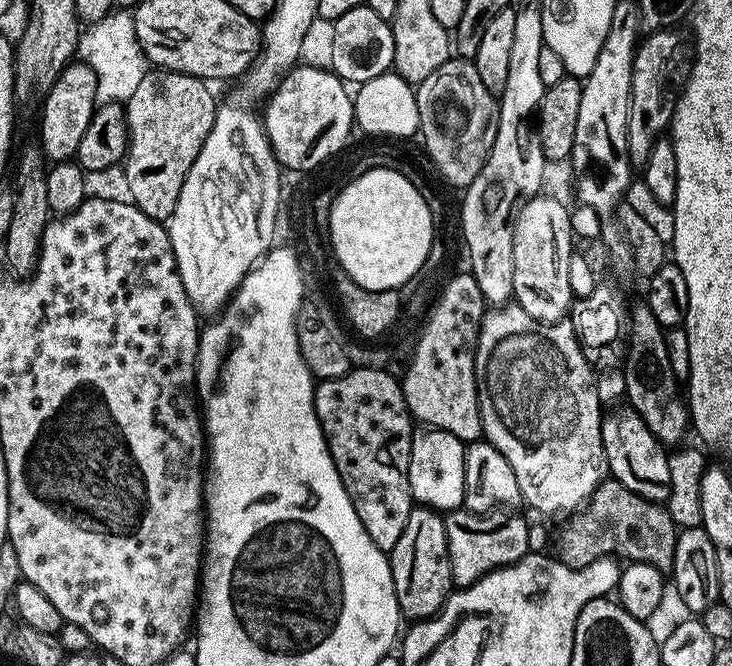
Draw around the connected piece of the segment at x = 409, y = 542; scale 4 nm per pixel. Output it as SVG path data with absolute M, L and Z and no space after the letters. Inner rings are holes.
M413 507L406 530L402 530L402 538L398 538L398 546L390 554L390 563L401 617L409 616L412 622L429 620L454 588L444 516L431 508Z

